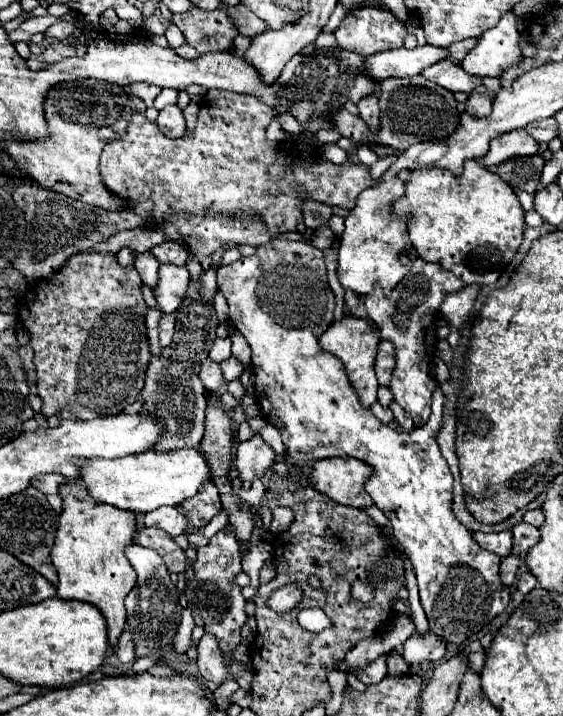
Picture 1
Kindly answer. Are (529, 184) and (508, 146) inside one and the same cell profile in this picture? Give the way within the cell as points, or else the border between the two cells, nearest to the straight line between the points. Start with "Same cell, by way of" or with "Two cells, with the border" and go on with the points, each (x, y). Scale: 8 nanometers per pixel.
Two cells, with the border (490, 168), (498, 164), (503, 164), (506, 160), (515, 157)

